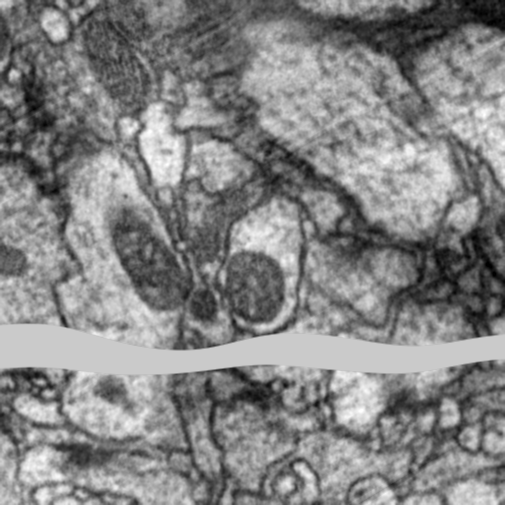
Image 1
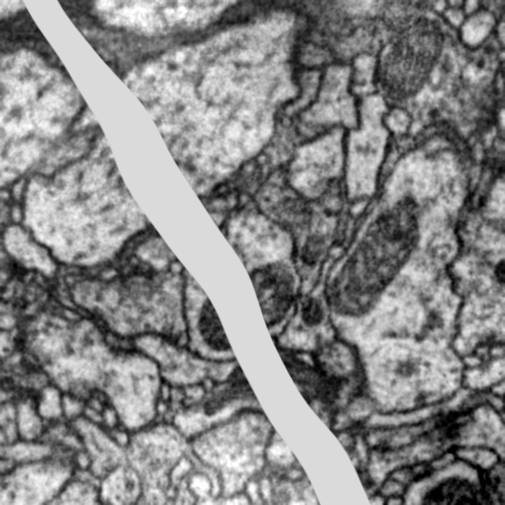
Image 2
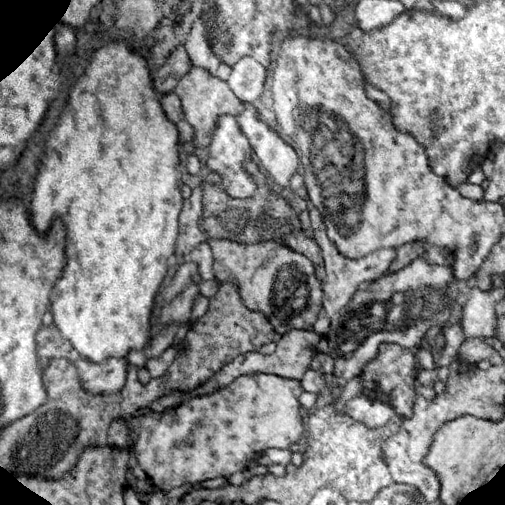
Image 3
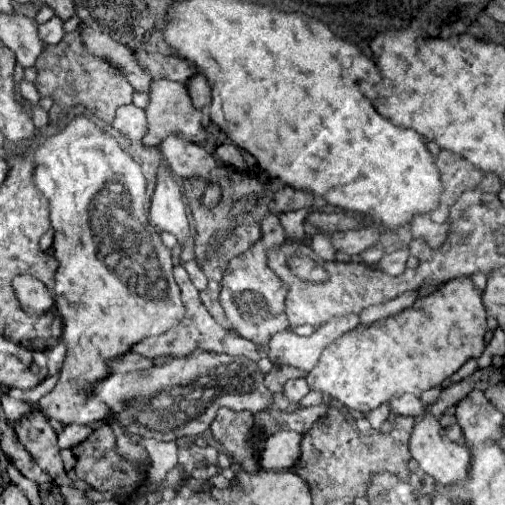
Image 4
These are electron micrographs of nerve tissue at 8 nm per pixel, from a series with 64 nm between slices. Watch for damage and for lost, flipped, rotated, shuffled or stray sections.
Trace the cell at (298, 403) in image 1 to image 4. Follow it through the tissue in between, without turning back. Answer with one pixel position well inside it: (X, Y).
(276, 379)

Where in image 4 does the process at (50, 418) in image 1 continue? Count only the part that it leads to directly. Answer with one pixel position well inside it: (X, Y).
(9, 371)

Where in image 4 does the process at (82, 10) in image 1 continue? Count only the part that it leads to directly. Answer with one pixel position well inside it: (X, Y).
(51, 33)

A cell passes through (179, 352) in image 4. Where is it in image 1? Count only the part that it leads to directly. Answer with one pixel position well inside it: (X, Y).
(202, 310)

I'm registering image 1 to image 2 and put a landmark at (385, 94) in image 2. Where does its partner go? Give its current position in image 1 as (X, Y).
(142, 99)

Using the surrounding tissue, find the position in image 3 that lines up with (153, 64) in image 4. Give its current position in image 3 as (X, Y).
(188, 50)

